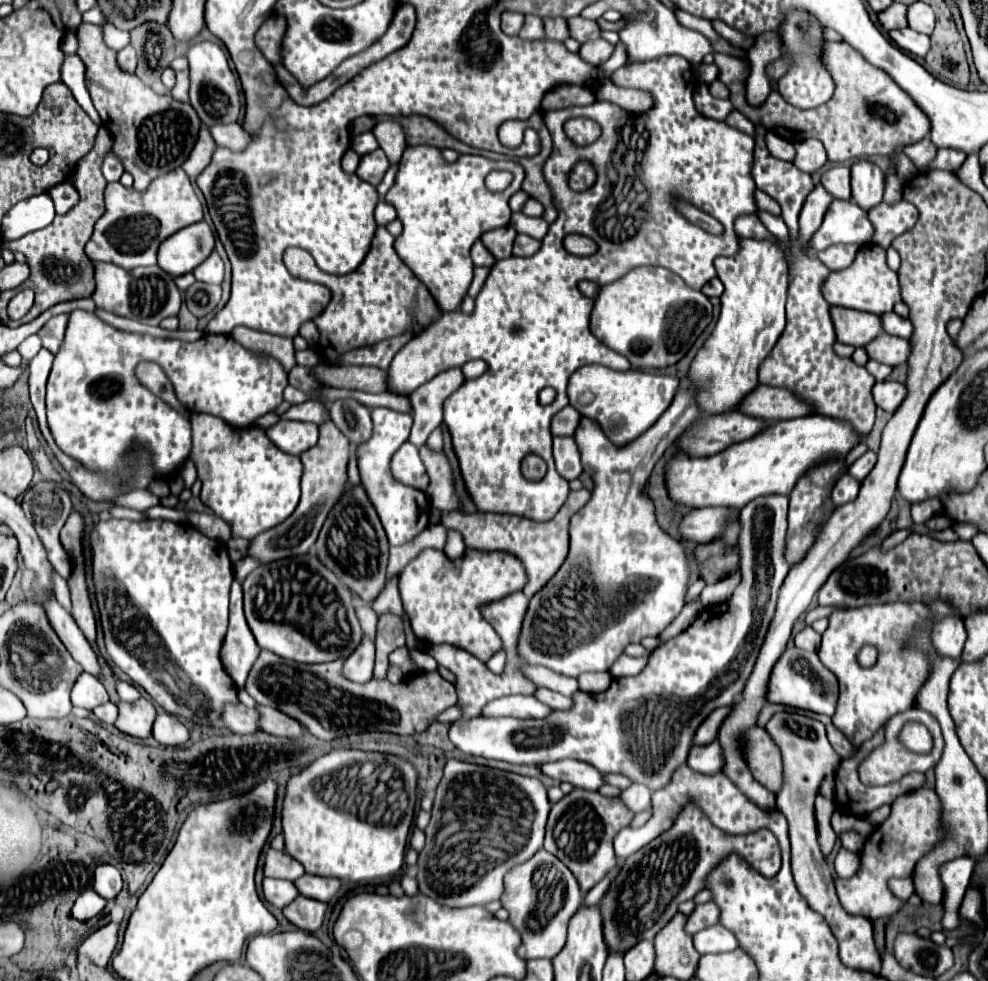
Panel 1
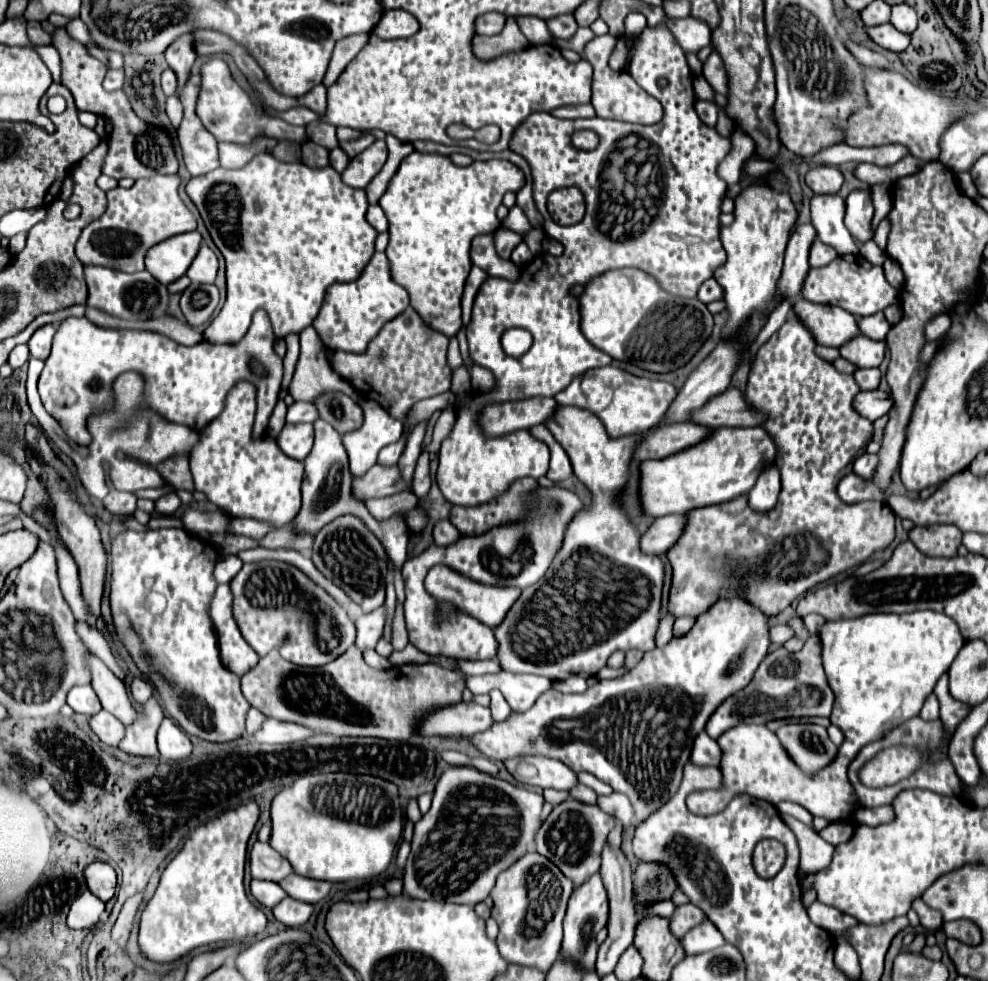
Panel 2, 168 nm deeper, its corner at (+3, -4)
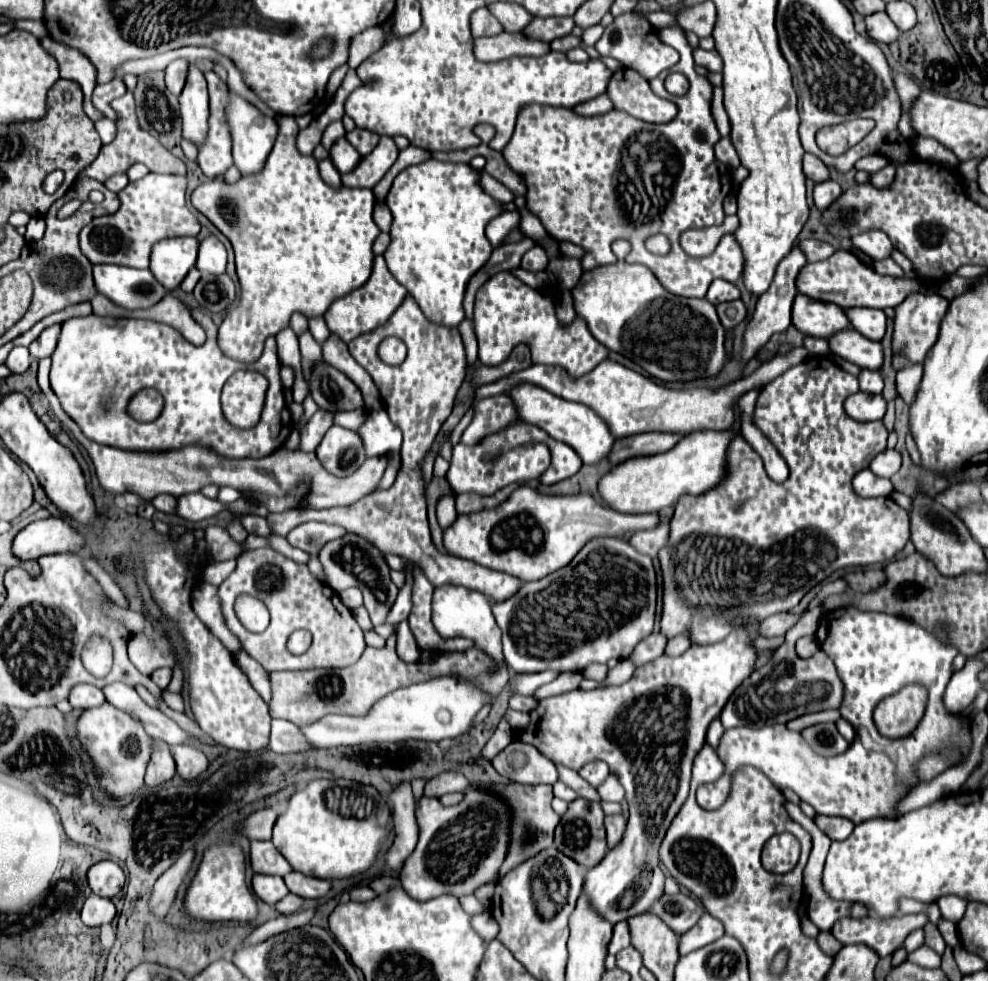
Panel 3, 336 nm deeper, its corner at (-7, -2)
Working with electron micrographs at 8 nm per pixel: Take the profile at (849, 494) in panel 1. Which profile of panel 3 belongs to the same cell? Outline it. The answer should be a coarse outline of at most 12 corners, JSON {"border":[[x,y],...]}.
{"border":[[860,470],[854,492],[862,498],[890,496],[888,478],[878,478],[872,470]]}

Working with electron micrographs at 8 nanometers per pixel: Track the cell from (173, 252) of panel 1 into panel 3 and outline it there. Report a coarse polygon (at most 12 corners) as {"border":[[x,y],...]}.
{"border":[[198,238],[154,244],[150,270],[174,290],[196,264]]}

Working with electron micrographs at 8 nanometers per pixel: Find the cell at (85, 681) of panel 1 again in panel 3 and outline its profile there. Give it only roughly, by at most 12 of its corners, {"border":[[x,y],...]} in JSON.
{"border":[[92,684],[74,686],[68,700],[82,710],[106,702]]}

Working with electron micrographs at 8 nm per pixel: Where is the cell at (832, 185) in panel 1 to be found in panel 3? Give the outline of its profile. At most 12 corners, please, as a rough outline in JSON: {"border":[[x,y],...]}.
{"border":[[804,154],[804,174],[814,182],[830,180],[830,168]]}

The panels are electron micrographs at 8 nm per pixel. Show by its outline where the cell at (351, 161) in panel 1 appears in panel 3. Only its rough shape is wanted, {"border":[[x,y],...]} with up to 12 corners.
{"border":[[340,138],[330,150],[338,172],[350,172],[362,156]]}

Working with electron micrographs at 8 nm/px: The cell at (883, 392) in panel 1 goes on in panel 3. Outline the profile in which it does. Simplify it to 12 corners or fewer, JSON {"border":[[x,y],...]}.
{"border":[[856,392],[844,402],[846,414],[860,422],[882,420],[882,394]]}

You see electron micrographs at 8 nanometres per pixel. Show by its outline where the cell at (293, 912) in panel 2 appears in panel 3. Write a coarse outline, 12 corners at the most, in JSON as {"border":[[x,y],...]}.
{"border":[[288,894],[276,904],[280,914],[294,914],[304,898]]}

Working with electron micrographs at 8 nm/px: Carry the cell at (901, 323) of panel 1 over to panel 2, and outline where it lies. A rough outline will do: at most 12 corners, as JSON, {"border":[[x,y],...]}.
{"border":[[884,314],[858,318],[858,330],[884,340],[890,330]]}

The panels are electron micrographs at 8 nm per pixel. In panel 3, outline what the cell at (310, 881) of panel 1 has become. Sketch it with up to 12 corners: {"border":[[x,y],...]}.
{"border":[[296,872],[284,882],[292,894],[302,898],[324,898],[330,880]]}

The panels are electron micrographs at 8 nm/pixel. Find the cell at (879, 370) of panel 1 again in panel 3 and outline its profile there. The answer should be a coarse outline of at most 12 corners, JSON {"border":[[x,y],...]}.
{"border":[[862,370],[860,390],[880,394],[884,378],[876,370]]}

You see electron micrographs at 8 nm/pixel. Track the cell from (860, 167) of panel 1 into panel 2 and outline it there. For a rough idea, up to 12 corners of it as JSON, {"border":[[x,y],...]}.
{"border":[[854,190],[846,198],[844,224],[856,242],[872,232],[870,190]]}

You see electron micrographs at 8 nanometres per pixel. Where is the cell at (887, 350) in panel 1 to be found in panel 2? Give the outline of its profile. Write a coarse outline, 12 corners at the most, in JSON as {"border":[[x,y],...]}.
{"border":[[862,334],[838,348],[858,368],[876,368],[886,344]]}

